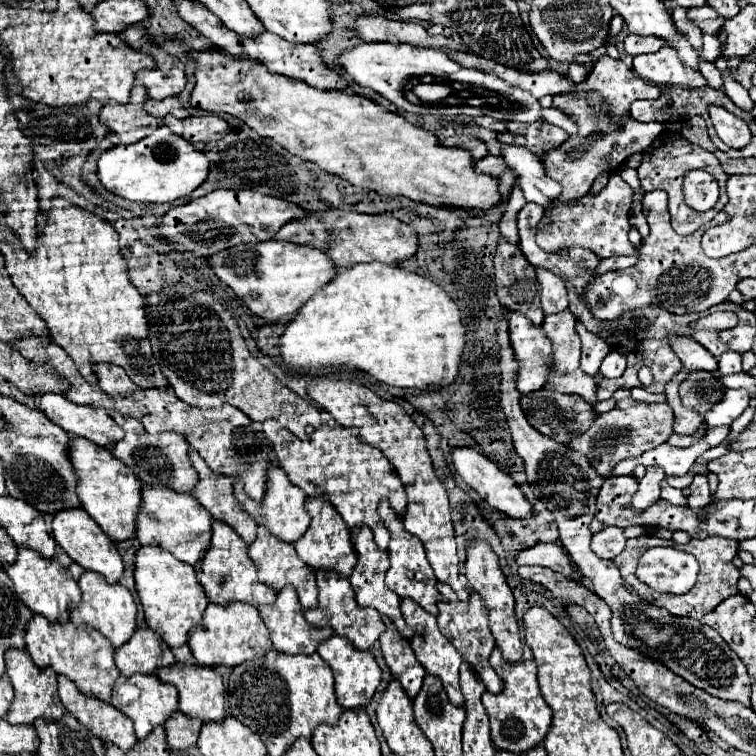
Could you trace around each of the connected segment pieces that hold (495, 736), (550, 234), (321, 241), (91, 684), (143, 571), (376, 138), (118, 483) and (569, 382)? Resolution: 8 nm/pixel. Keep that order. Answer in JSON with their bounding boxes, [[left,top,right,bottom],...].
[[482,649,552,755],[536,173,640,259],[274,211,418,269],[26,615,120,703],[134,545,208,649],[190,49,500,209],[68,437,142,543],[542,309,598,405]]

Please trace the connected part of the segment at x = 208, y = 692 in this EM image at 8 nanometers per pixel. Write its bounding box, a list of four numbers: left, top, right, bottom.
[158,663,226,723]

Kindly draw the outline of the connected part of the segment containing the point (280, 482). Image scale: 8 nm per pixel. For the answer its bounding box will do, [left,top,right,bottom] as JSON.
[234,465,310,543]

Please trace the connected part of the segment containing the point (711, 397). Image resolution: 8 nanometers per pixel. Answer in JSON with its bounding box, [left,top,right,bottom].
[680,371,724,417]

